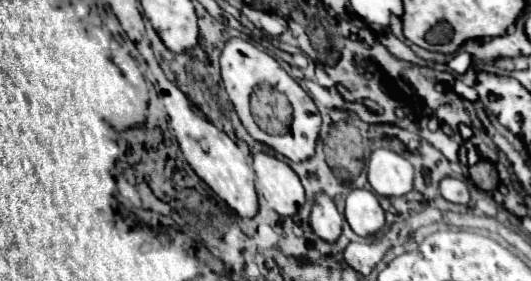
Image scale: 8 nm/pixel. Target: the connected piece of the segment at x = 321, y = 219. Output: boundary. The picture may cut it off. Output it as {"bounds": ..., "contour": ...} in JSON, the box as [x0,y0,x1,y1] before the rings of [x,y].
{"bounds":[311,194,343,244],"contour":[[[327,194],[315,196],[315,208],[311,212],[311,228],[325,242],[333,244],[341,236],[343,216],[337,212],[333,200]]]}

